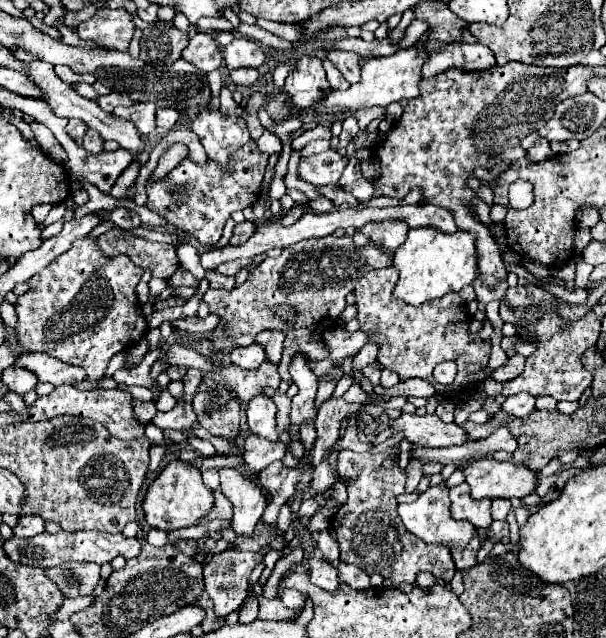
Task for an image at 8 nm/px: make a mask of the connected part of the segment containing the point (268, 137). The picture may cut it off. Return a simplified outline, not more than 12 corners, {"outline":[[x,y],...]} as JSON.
{"outline":[[265,131],[257,145],[263,153],[281,153],[281,141]]}

